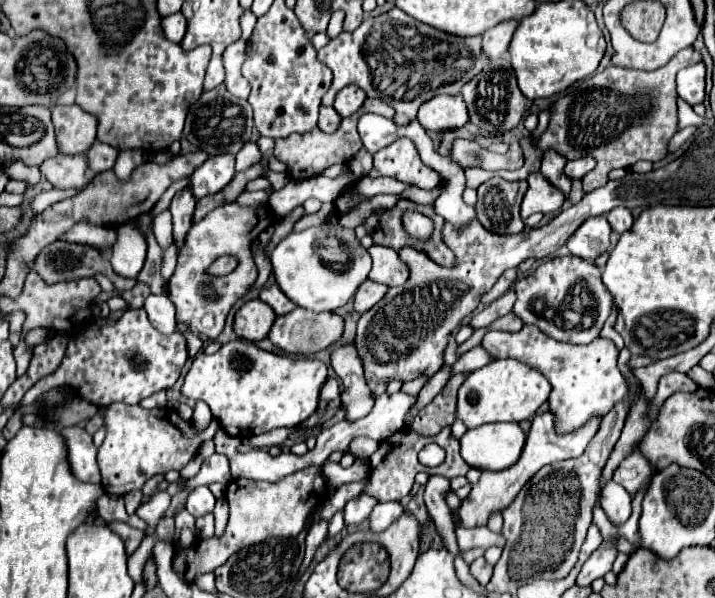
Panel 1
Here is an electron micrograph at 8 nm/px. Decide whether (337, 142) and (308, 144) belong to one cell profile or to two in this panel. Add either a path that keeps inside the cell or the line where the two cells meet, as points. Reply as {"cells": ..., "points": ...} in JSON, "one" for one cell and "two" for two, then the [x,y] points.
{"cells":"one","points":[[322,141]]}

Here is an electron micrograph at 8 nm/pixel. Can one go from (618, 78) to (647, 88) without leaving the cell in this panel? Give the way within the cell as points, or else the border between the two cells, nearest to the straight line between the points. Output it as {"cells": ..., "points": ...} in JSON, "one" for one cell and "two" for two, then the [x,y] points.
{"cells":"one","points":[[631,89]]}

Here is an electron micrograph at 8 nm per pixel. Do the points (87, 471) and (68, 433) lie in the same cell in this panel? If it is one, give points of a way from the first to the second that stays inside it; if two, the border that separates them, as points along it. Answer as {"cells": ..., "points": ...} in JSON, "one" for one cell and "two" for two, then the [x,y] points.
{"cells":"one","points":[[89,464]]}

